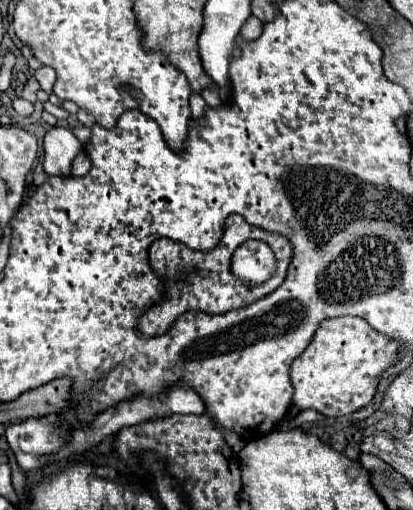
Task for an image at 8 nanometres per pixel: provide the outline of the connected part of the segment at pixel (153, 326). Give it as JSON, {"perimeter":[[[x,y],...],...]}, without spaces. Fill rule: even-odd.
{"perimeter":[[[231,214],[225,220],[225,228],[223,228],[223,238],[219,240],[219,244],[211,250],[205,252],[195,252],[185,244],[157,244],[153,242],[153,246],[149,248],[149,258],[153,264],[153,270],[159,276],[167,278],[167,298],[149,308],[141,320],[139,320],[139,332],[147,334],[147,336],[159,336],[163,332],[167,332],[167,328],[173,324],[173,320],[187,312],[187,310],[203,310],[203,312],[211,312],[211,314],[221,314],[221,312],[229,312],[241,306],[247,306],[263,296],[267,296],[269,292],[273,292],[275,288],[279,288],[279,284],[285,280],[285,272],[291,260],[291,246],[289,240],[283,240],[283,236],[273,236],[273,232],[261,232],[259,228],[253,228],[251,224],[247,224],[239,214]],[[247,240],[261,240],[265,242],[275,258],[277,258],[277,270],[275,274],[257,286],[249,286],[245,282],[241,282],[239,278],[235,278],[231,274],[231,256],[235,252],[237,246],[241,246]]]}

